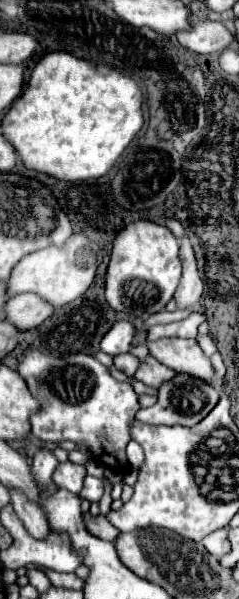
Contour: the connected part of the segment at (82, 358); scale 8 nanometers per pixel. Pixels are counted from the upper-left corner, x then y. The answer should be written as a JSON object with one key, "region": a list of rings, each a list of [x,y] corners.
{"region":[[[31,351],[25,355],[25,359],[19,363],[21,377],[27,381],[27,387],[31,395],[41,403],[41,411],[31,417],[31,433],[47,443],[59,443],[59,441],[73,441],[79,445],[87,445],[91,457],[113,469],[125,469],[127,467],[127,457],[125,457],[125,445],[129,441],[127,427],[129,421],[135,417],[135,413],[141,409],[139,405],[139,395],[133,391],[129,383],[119,383],[117,379],[111,377],[109,369],[99,363],[93,355],[87,353],[75,353],[69,357],[55,357],[55,355],[45,355]]]}

